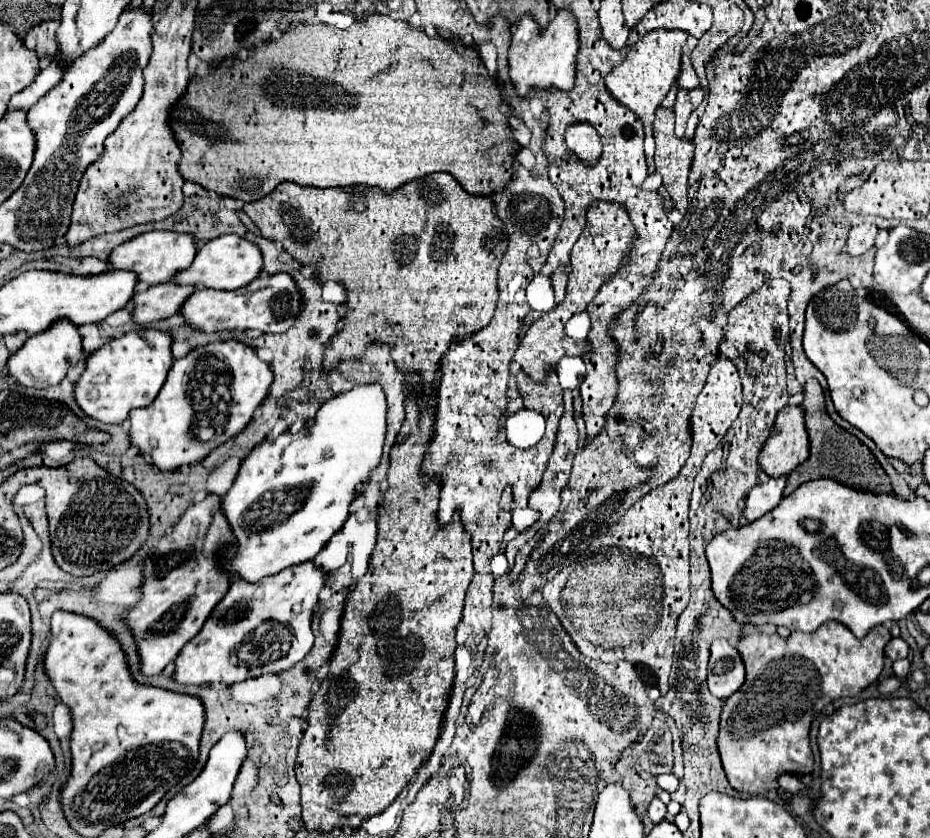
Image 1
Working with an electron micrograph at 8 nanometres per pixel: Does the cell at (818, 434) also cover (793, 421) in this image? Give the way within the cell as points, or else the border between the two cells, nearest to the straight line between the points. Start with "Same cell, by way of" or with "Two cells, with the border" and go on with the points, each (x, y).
Two cells, with the border (797, 468), (797, 466), (806, 462), (810, 456), (810, 440), (807, 427), (805, 426), (804, 408), (801, 406)

